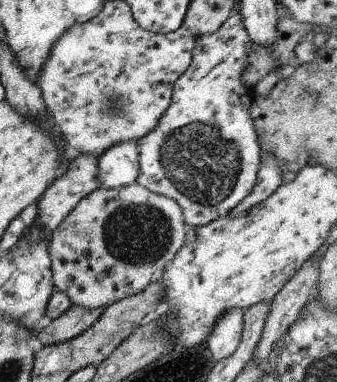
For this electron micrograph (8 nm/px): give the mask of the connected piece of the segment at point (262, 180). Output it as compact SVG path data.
M263 154L256 175L255 185L228 215L234 218L247 213L253 206L266 200L280 186L280 183L281 171L276 166L274 158L268 154Z

